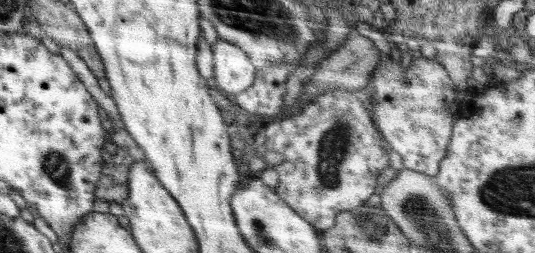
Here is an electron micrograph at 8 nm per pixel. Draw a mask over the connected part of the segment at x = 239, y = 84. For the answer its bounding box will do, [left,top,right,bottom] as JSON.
[211,38,256,96]

